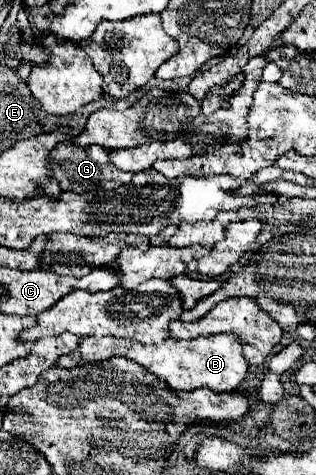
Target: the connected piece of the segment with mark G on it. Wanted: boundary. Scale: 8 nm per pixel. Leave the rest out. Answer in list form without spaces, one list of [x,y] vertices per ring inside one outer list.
[[[65,145],[61,151],[57,149],[51,157],[51,171],[63,191],[75,191],[75,193],[109,191],[109,189],[127,185],[133,179],[133,173],[123,173],[123,171],[115,169],[115,165],[111,165],[111,161],[109,161],[109,151],[103,147],[97,147],[97,145],[91,145],[87,149],[81,149],[75,145]]]

